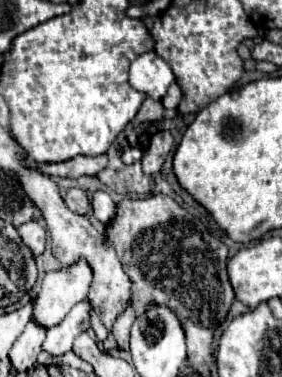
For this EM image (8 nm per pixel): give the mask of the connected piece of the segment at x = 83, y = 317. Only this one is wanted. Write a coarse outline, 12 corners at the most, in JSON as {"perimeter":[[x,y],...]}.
{"perimeter":[[88,299],[74,305],[58,327],[48,329],[42,349],[70,351],[74,339],[92,327]]}

